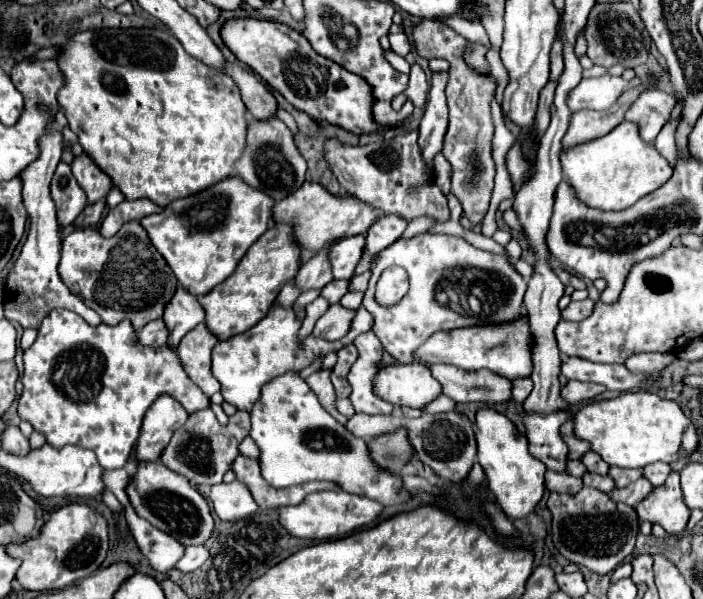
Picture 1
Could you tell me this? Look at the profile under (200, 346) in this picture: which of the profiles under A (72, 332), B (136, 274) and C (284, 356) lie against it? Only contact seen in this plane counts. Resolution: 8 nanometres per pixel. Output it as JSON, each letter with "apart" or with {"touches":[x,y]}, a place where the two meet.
{"A":{"touches":[189,376]},"B":"apart","C":{"touches":[211,368]}}

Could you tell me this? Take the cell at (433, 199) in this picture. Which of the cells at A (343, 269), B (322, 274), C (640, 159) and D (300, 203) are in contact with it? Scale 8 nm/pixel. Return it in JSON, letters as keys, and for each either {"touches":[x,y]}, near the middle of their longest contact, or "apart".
{"A":"apart","B":"apart","C":"apart","D":{"touches":[364,200]}}

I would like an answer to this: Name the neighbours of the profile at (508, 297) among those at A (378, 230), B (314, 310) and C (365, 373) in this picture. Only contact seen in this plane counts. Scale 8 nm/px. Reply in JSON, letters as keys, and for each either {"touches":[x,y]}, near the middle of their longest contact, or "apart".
{"A":{"touches":[389,244]},"B":"apart","C":{"touches":[379,339]}}

